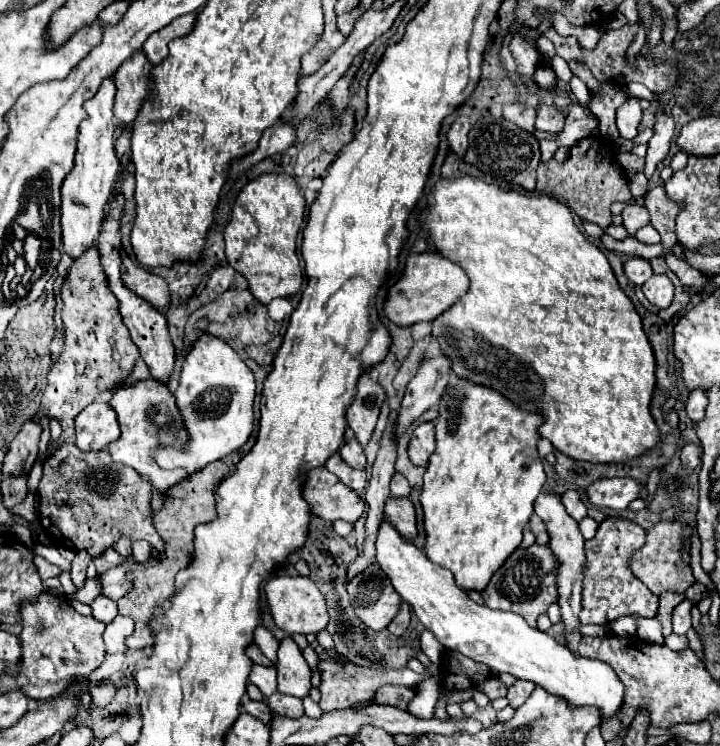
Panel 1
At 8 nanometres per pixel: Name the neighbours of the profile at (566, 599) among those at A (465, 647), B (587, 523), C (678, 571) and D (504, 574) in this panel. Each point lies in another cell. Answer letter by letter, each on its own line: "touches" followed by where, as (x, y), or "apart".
A: touches (570, 649)
B: touches (581, 532)
C: apart
D: touches (556, 570)

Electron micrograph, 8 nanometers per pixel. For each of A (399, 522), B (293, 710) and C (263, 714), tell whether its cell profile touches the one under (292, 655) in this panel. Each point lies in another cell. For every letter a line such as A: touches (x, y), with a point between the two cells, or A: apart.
A: apart
B: touches (289, 695)
C: apart

